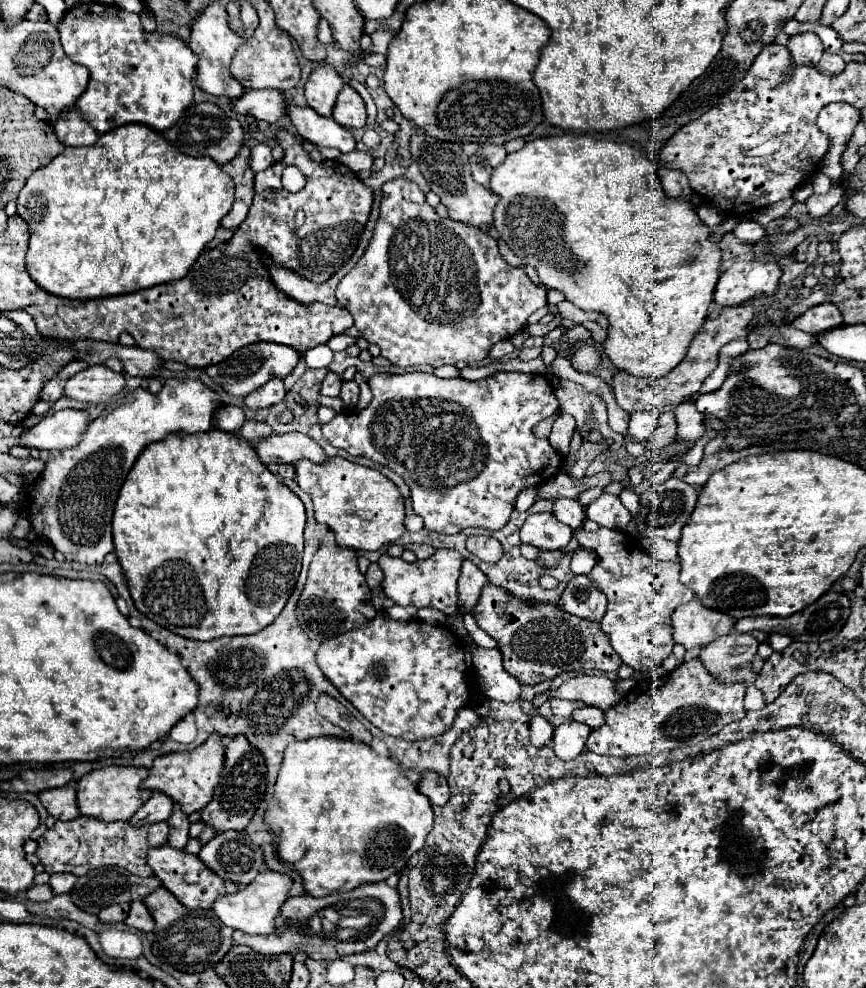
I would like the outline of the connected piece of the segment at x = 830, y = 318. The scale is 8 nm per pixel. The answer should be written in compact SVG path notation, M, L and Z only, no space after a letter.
M824 302L824 304L808 308L802 316L794 318L790 324L794 328L798 328L798 330L804 330L804 332L808 332L812 336L818 336L820 332L826 332L826 330L842 326L842 322L844 322L842 312L834 304Z

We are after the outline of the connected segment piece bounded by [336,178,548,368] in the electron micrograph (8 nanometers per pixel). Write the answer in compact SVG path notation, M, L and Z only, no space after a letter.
M396 178L396 180L390 180L388 184L384 184L382 200L380 200L380 218L376 222L374 236L372 236L366 252L358 260L358 264L336 286L336 298L338 298L338 304L352 314L354 326L358 328L358 332L370 344L376 344L380 348L380 354L386 360L390 360L390 364L402 366L402 368L418 366L418 364L430 364L432 368L438 368L438 366L444 366L444 364L456 364L458 360L464 360L468 364L476 364L476 362L480 362L480 360L484 360L488 356L488 350L490 350L492 344L496 344L498 340L504 340L504 338L512 338L514 334L522 332L526 328L526 322L528 322L530 314L548 304L546 302L546 288L534 284L524 274L522 268L512 268L500 256L498 244L496 244L494 238L490 238L486 232L482 232L478 228L472 228L470 224L456 222L456 220L450 220L450 218L440 218L436 214L436 210L426 202L426 196L420 190L420 186L412 184L412 180L404 180L404 178Z

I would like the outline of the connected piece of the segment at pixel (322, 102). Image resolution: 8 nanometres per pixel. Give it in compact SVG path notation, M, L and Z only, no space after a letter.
M320 64L318 68L312 70L306 82L306 100L308 106L314 108L320 116L330 116L332 106L336 102L338 92L342 90L344 80L338 76L334 66L330 64Z

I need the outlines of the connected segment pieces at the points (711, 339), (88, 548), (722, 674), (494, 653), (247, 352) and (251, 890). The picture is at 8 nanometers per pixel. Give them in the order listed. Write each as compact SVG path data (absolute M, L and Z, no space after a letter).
M732 306L726 308L718 318L714 320L706 320L702 324L702 330L692 338L692 344L688 346L688 352L684 356L684 360L672 370L668 372L668 376L662 378L640 378L640 376L632 376L624 370L618 370L612 376L612 388L616 394L616 402L620 408L624 408L628 414L636 412L636 410L650 410L654 414L662 414L668 410L674 410L684 398L698 394L702 382L714 372L714 368L718 366L718 352L722 346L726 346L732 340L744 340L748 338L750 330L748 324L754 318L756 308L752 306Z
M168 378L158 394L152 394L146 388L136 388L126 392L118 402L108 408L110 412L98 416L90 422L88 432L82 436L80 444L68 450L50 450L46 460L46 470L36 480L34 486L28 488L30 502L30 522L38 538L48 540L54 550L62 552L68 562L80 562L80 564L102 564L106 554L114 550L112 544L112 512L114 502L118 498L118 492L122 488L122 482L126 480L134 460L138 454L150 444L164 440L170 432L206 432L212 428L212 416L216 408L220 406L220 394L212 388L208 388L200 380L190 378Z
M730 632L702 648L702 664L724 682L754 682L756 674L750 668L758 650L758 640L752 634Z
M469 635L466 638L465 645L471 651L472 664L474 664L474 670L478 674L478 680L480 680L484 694L492 700L506 702L506 704L520 700L522 686L516 678L512 678L508 672L504 672L500 650L480 648L480 646L470 642Z
M254 342L246 348L236 350L230 358L226 358L220 364L208 366L206 372L214 378L216 384L220 384L228 394L234 396L248 396L250 392L254 392L254 388L260 388L264 382L268 382L274 376L286 378L286 374L290 374L298 362L300 354L294 348L288 348L284 344L272 344L272 342Z
M262 870L256 880L244 888L240 888L236 894L226 894L220 896L212 910L214 914L230 928L246 932L246 934L272 934L276 932L276 922L280 918L280 908L288 898L288 892L292 888L292 878L282 874L282 872L272 872L272 870Z

